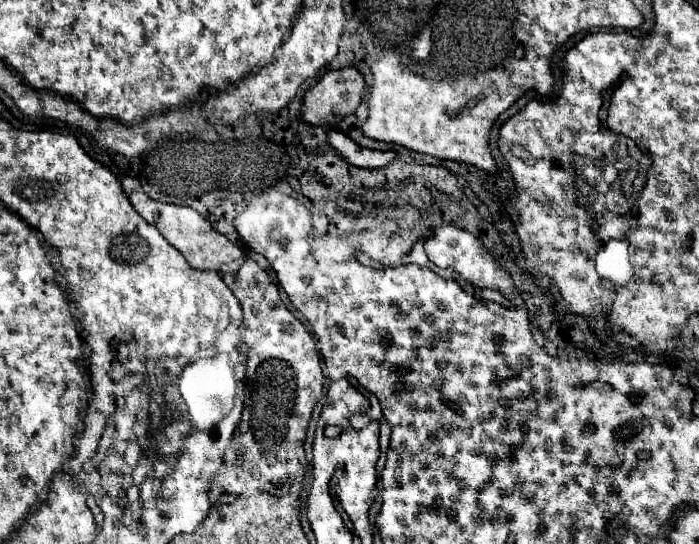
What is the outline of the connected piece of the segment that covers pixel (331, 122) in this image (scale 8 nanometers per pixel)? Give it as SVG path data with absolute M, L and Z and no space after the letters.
M342 68L342 70L328 70L322 80L318 84L314 84L306 96L304 96L304 104L302 104L302 120L306 120L306 124L314 124L314 126L336 126L338 122L342 122L344 116L352 114L360 100L362 100L362 92L364 92L364 78L356 68Z

